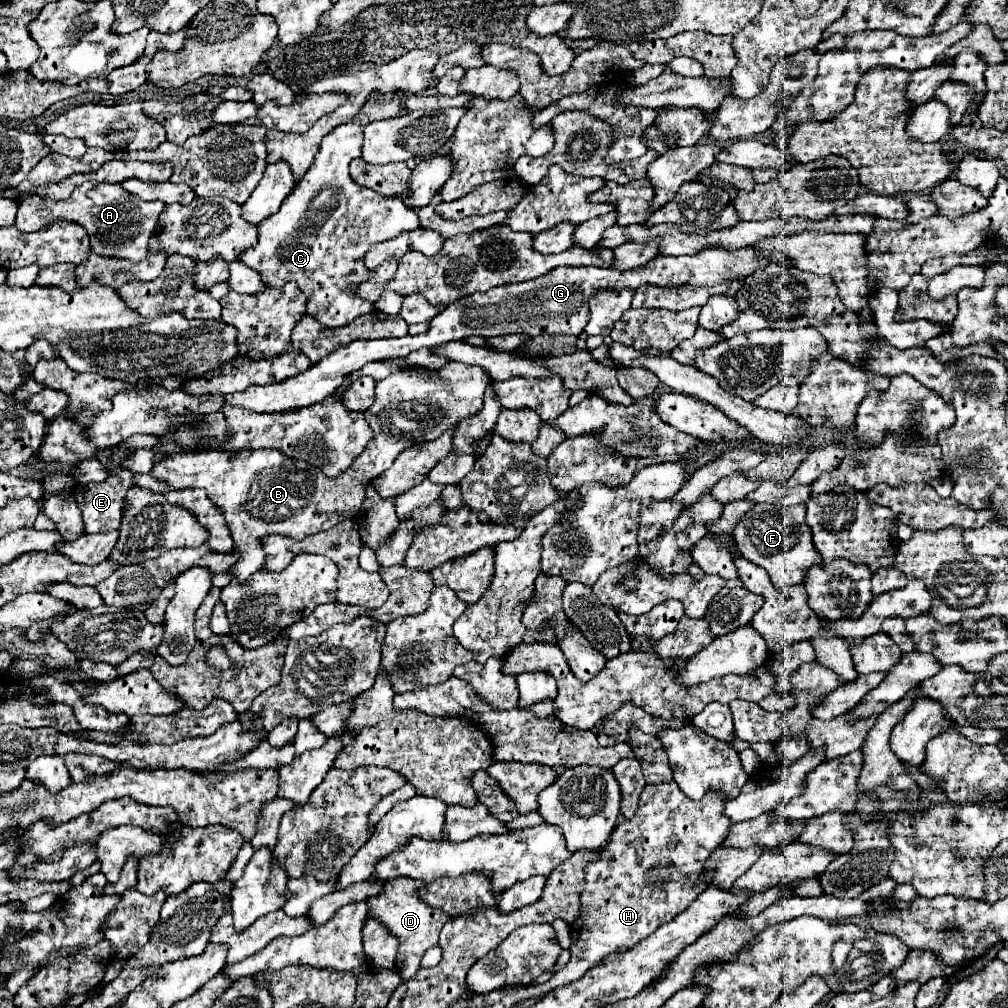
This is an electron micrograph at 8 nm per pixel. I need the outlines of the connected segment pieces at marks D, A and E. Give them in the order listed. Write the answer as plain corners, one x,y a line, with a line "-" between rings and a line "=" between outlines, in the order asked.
395,878
395,880
389,880
389,884
385,884
387,890
381,896
373,896
373,898
365,900
369,906
369,916
373,920
381,922
399,940
395,970
399,972
399,976
403,980
409,980
419,970
419,962
421,962
425,950
431,948
433,944
437,944
439,932
445,926
445,922
449,920
447,914
425,904
417,894
413,894
415,892
413,888
417,888
417,884
419,882
413,878
=
83,182
73,190
73,194
65,202
53,202
53,198
41,198
39,194
21,198
15,226
23,232
35,232
51,224
53,220
71,220
87,230
87,234
91,236
91,250
95,250
97,254
129,258
133,262
139,262
145,258
149,236
153,234
163,208
165,204
159,200
145,202
133,198
119,184
=
121,470
121,474
113,474
103,482
89,482
85,486
79,486
75,490
75,500
81,508
83,522
85,522
85,532
87,534
97,534
97,532
111,532
121,526
121,516
123,516
123,502
127,490
133,486
135,474
129,470

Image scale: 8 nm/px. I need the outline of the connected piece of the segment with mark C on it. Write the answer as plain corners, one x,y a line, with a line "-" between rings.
395,94
389,102
369,98
357,118
331,130
323,138
305,178
301,178
297,188
285,198
279,212
261,222
257,246
239,256
241,262
261,274
267,286
297,282
307,296
307,314
329,328
345,326
373,310
369,300
355,296
347,288
369,276
369,268
363,264
369,246
421,226
413,208
407,208
395,198
385,198
369,188
361,188
349,176
349,162
361,156
363,126
373,120
399,116
403,112
403,100
405,94

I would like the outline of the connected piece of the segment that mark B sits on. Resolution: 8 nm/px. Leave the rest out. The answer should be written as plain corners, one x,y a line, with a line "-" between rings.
447,362
441,370
431,370
429,374
403,370
379,380
375,386
375,402
363,412
373,430
373,442
369,442
353,460
353,466
337,478
327,478
319,468
307,462
293,462
293,458
285,458
279,450
239,450
237,458
225,454
225,450
167,454
151,472
155,478
161,478
161,482
169,482
175,490
207,490
209,500
225,512
235,550
241,552
241,560
231,566
233,576
245,582
265,566
265,550
261,550
261,538
265,538
265,534
305,538
357,516
365,498
365,482
383,474
401,450
439,438
463,418
479,412
489,382
491,378
479,366
459,362

